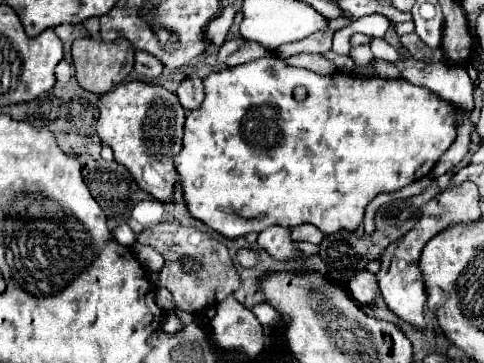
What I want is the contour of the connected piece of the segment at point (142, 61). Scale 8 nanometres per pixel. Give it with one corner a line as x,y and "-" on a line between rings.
136,52
136,64
134,64
134,70
140,74
140,76
146,76
146,78
158,78
162,74
162,64
150,56
148,52

